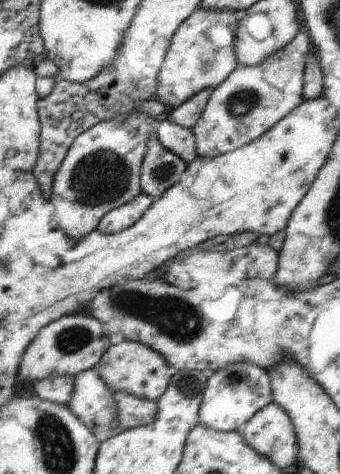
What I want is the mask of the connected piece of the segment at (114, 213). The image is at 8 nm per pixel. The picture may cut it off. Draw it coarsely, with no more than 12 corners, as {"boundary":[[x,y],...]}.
{"boundary":[[142,193],[110,210],[98,232],[114,234],[134,226],[152,206]]}

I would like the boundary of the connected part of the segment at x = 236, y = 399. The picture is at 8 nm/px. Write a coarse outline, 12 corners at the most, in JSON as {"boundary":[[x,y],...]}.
{"boundary":[[267,370],[208,374],[199,423],[236,432],[273,402]]}

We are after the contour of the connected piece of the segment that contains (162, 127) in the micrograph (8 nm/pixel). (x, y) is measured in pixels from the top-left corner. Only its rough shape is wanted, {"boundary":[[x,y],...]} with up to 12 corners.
{"boundary":[[168,119],[156,125],[158,142],[190,164],[198,158],[191,129]]}

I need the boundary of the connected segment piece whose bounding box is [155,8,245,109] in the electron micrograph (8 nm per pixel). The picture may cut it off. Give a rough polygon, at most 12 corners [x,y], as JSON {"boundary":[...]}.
{"boundary":[[244,11],[194,12],[176,29],[156,97],[175,109],[220,86],[234,48],[198,46],[200,30]]}

